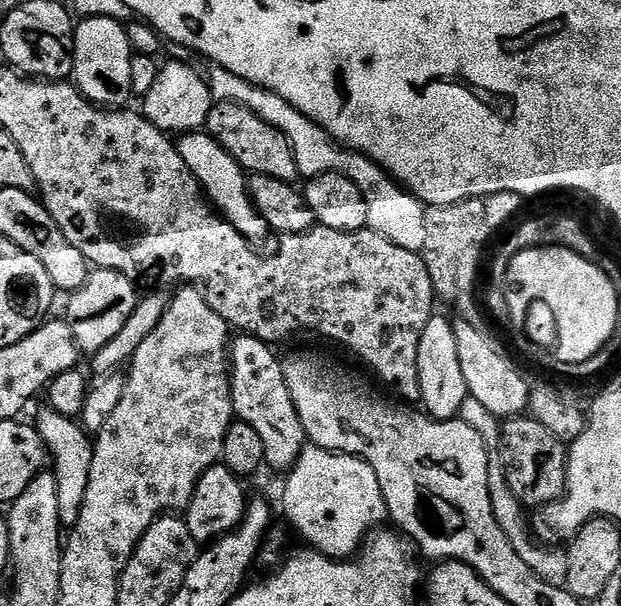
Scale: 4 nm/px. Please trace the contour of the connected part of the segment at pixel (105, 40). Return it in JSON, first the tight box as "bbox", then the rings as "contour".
{"bbox":[74,17,134,109],"contour":[[[94,17],[80,19],[76,23],[74,37],[74,76],[75,86],[97,107],[120,109],[127,99],[133,98],[130,85],[130,61],[134,52],[125,24],[118,19]]]}

